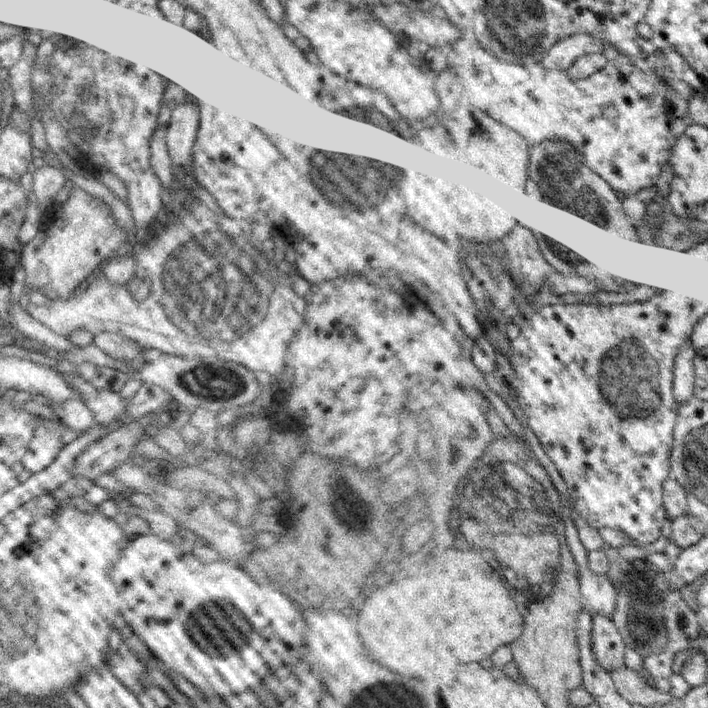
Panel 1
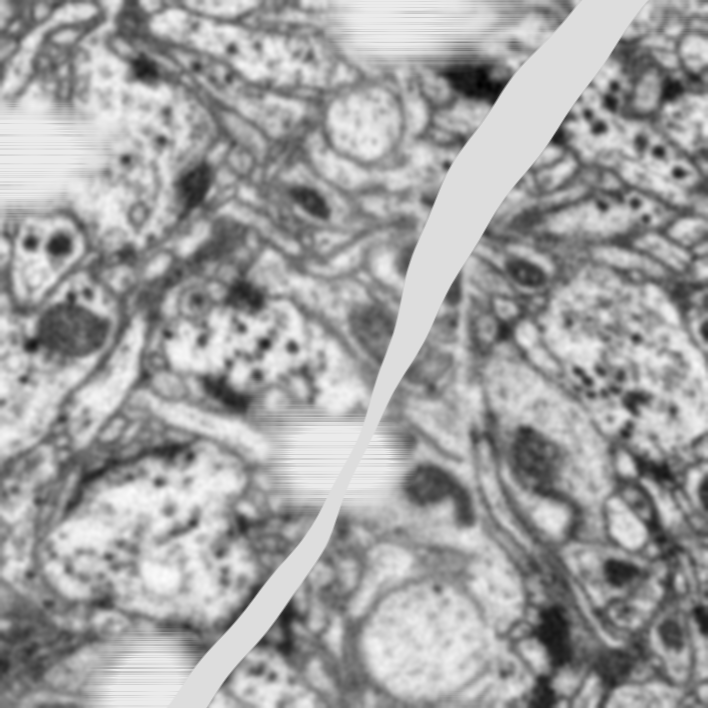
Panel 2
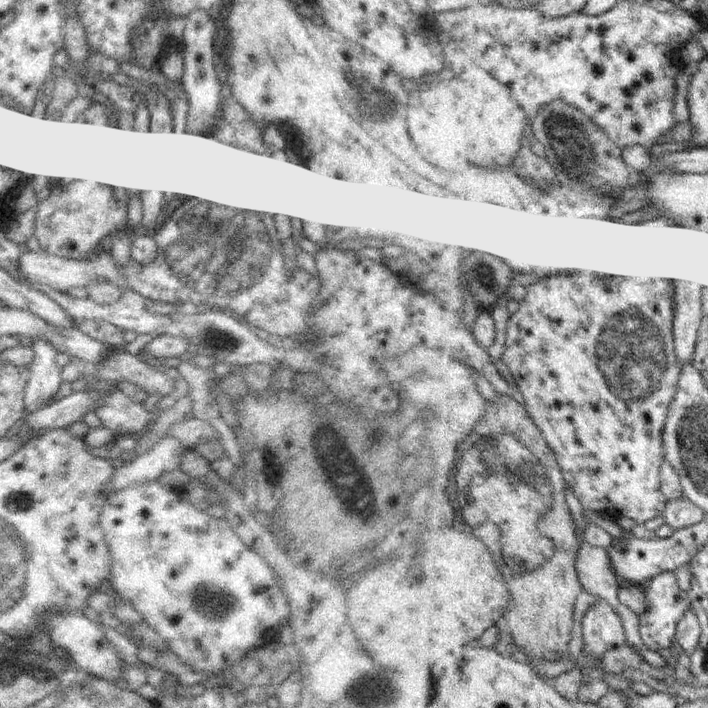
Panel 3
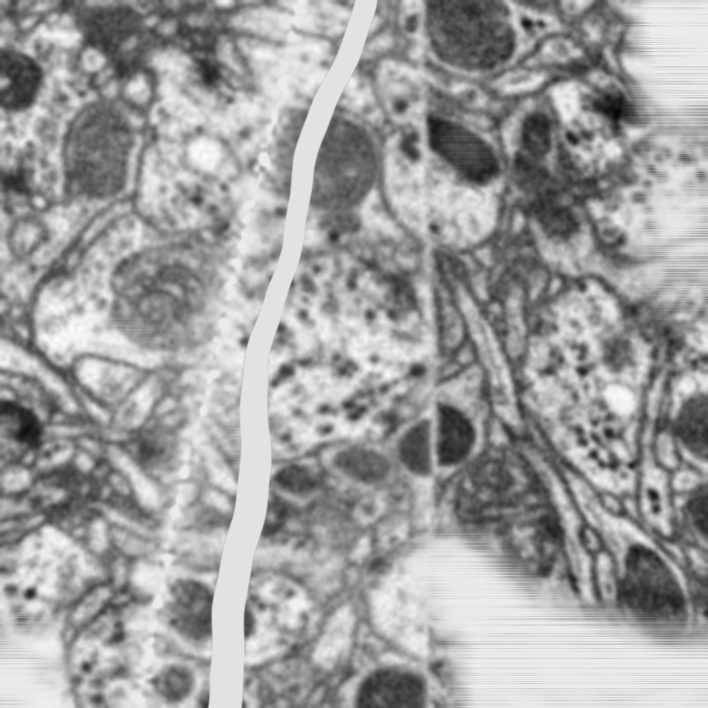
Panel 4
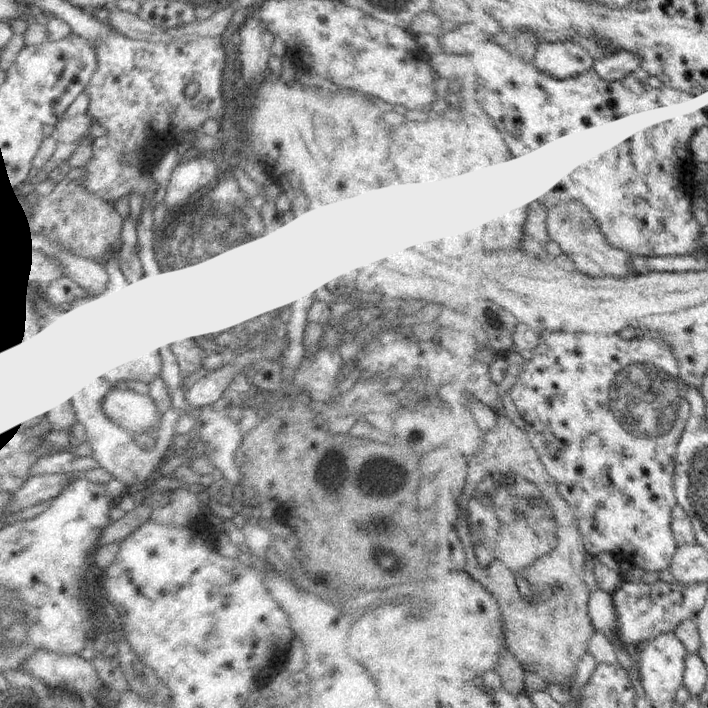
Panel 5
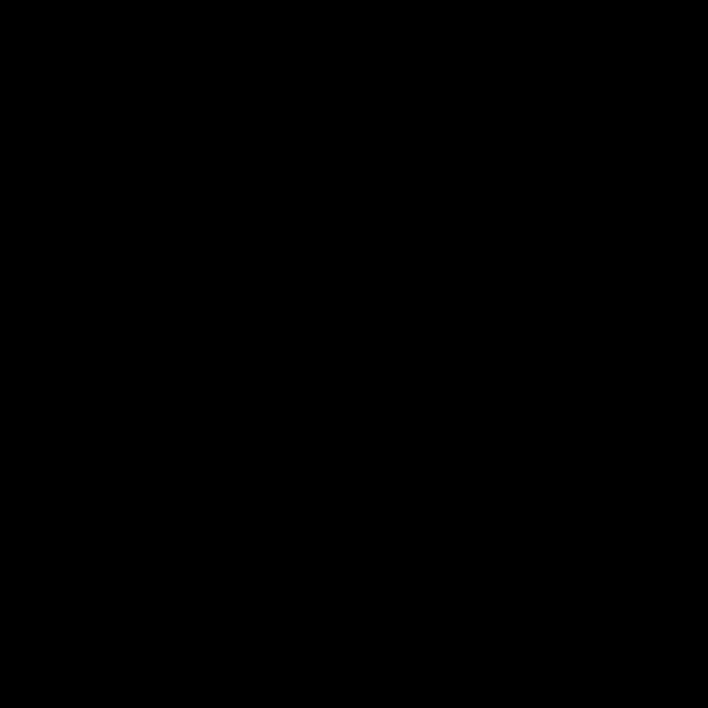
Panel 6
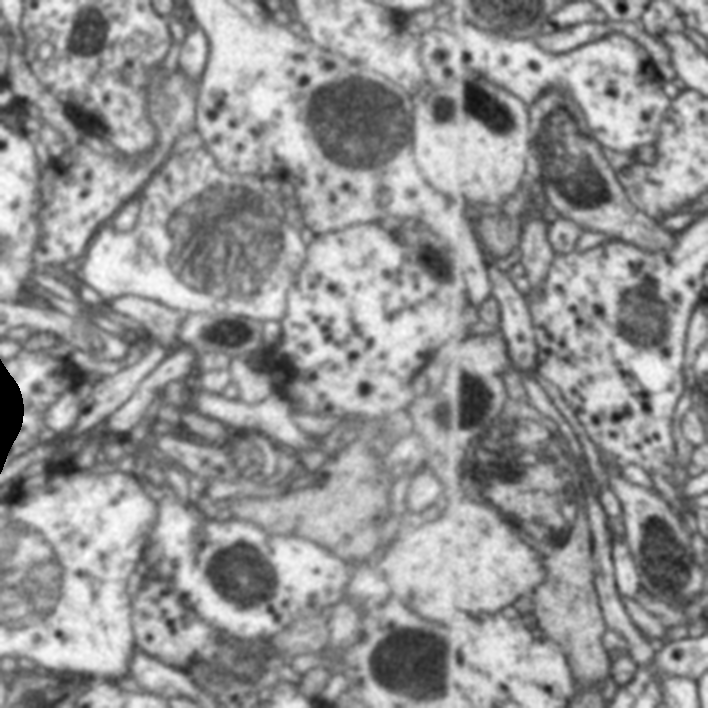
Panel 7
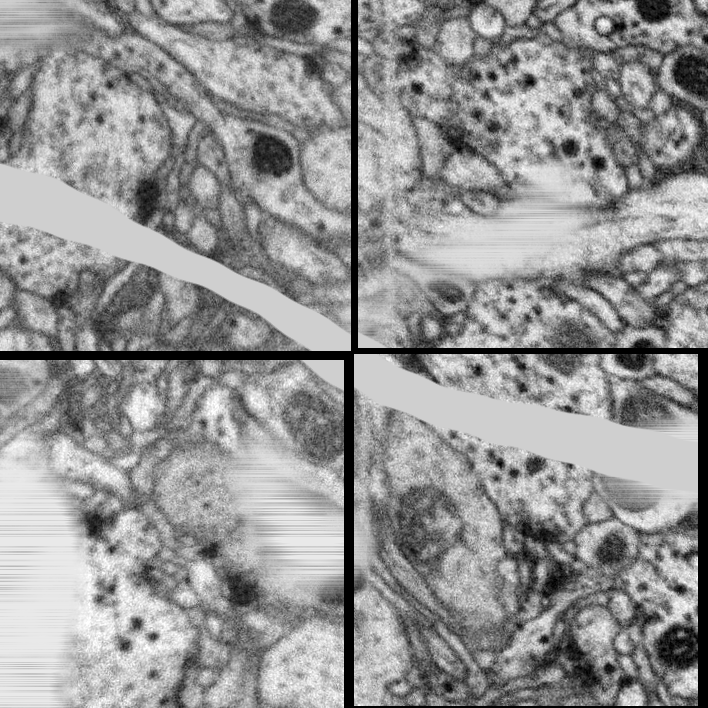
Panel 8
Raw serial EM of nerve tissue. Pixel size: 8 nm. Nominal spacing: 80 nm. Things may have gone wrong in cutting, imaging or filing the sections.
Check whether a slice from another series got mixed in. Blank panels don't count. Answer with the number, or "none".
none

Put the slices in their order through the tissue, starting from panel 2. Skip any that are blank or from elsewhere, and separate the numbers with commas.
2, 8, 5, 3, 1, 7, 4

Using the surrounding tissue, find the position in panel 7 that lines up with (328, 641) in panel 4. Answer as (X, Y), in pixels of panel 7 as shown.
(352, 602)

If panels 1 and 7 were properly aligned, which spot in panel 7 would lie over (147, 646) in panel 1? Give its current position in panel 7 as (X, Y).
(165, 605)

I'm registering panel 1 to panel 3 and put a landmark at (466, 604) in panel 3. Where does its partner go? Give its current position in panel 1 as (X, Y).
(473, 625)

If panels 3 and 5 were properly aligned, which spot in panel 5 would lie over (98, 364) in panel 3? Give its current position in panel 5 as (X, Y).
(115, 420)

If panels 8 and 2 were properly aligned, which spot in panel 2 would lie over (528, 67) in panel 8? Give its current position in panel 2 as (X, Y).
(539, 22)

